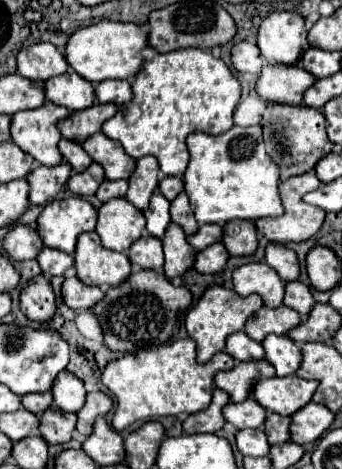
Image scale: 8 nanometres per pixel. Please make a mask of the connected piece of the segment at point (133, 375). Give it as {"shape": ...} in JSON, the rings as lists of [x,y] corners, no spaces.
{"shape":[[[190,337],[180,339],[172,345],[162,345],[150,351],[126,353],[120,359],[114,359],[106,365],[102,373],[102,383],[116,397],[116,411],[112,425],[122,431],[130,427],[134,421],[154,419],[162,415],[192,415],[206,409],[212,401],[214,391],[214,375],[224,369],[232,369],[234,359],[222,351],[214,355],[208,363],[200,365],[194,359],[194,341]]]}

